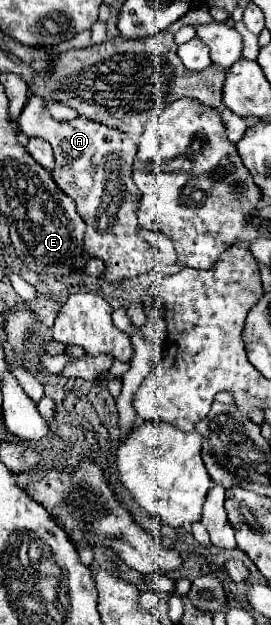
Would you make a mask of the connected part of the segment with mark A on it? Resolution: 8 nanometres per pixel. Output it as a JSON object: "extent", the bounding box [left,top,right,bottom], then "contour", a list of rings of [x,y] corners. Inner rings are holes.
{"extent":[18,94,160,282],"contour":[[[34,94],[24,106],[18,126],[26,136],[38,136],[52,144],[56,158],[52,178],[76,202],[78,214],[86,222],[84,252],[88,256],[100,256],[106,262],[104,278],[118,282],[156,270],[160,266],[158,248],[136,234],[136,210],[140,202],[140,190],[132,182],[136,144],[124,132],[86,118],[58,122],[50,116],[44,98]]]}

